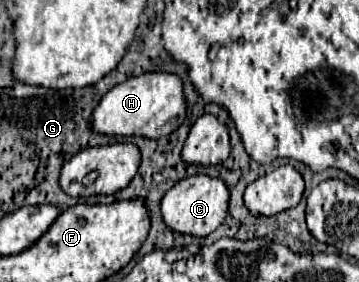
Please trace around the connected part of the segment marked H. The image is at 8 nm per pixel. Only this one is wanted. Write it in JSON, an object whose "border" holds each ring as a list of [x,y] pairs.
{"border":[[[151,71],[113,87],[95,107],[91,125],[97,133],[105,135],[141,135],[159,139],[173,133],[183,123],[185,113],[187,101],[183,93],[183,81],[173,73]]]}

